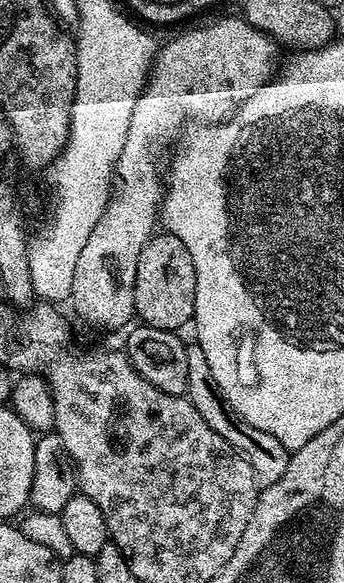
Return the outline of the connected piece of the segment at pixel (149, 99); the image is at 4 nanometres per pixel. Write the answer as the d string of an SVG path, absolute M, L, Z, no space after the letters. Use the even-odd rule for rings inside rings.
M225 17L214 25L203 26L202 29L189 29L186 33L179 34L174 41L167 42L162 49L160 46L156 54L145 88L131 114L127 141L123 151L119 151L109 202L99 215L99 223L92 228L91 235L80 252L71 282L70 298L73 309L89 325L98 325L101 329L124 330L130 324L128 321L134 320L135 267L139 267L139 251L143 251L146 243L155 236L159 225L161 201L165 198L167 184L163 170L174 148L173 140L176 139L177 132L188 121L201 121L197 123L204 123L206 126L220 125L228 121L240 105L247 103L247 99L251 99L251 95L259 91L259 87L274 80L273 68L277 65L279 52L277 42L248 21L237 17Z

